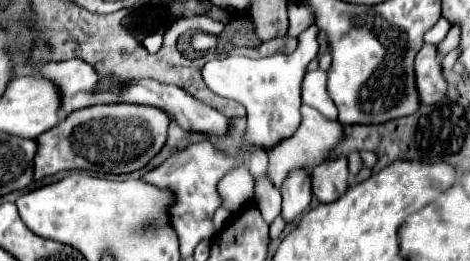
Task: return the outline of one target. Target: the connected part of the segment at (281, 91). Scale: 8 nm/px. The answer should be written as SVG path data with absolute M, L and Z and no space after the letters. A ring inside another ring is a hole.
M311 25L307 27L299 37L299 45L291 55L279 55L279 57L265 57L265 59L249 59L249 57L229 57L221 55L203 67L203 79L209 85L213 93L219 97L229 97L245 105L247 109L247 131L251 149L259 149L267 145L271 149L275 143L291 137L301 121L299 107L301 107L301 81L305 67L311 59L319 53L319 27ZM313 35L315 41L307 41L307 37Z

